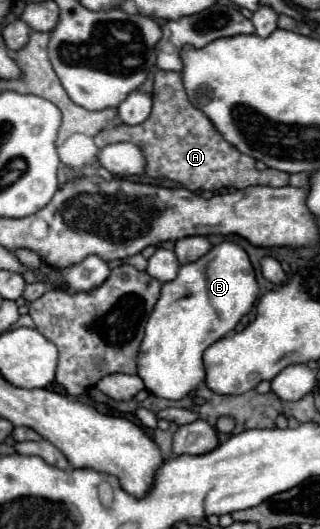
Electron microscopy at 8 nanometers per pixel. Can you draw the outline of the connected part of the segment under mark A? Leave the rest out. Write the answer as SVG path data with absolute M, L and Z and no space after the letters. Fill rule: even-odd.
M156 71L154 75L154 109L150 117L140 125L118 125L106 127L96 137L94 143L98 147L106 147L108 143L134 143L144 159L144 177L148 179L168 179L180 183L190 191L218 191L222 187L246 189L250 185L270 185L284 187L288 185L288 173L276 169L256 169L256 161L250 155L240 153L234 145L230 145L214 127L214 123L194 107L182 83L182 75L174 71Z

